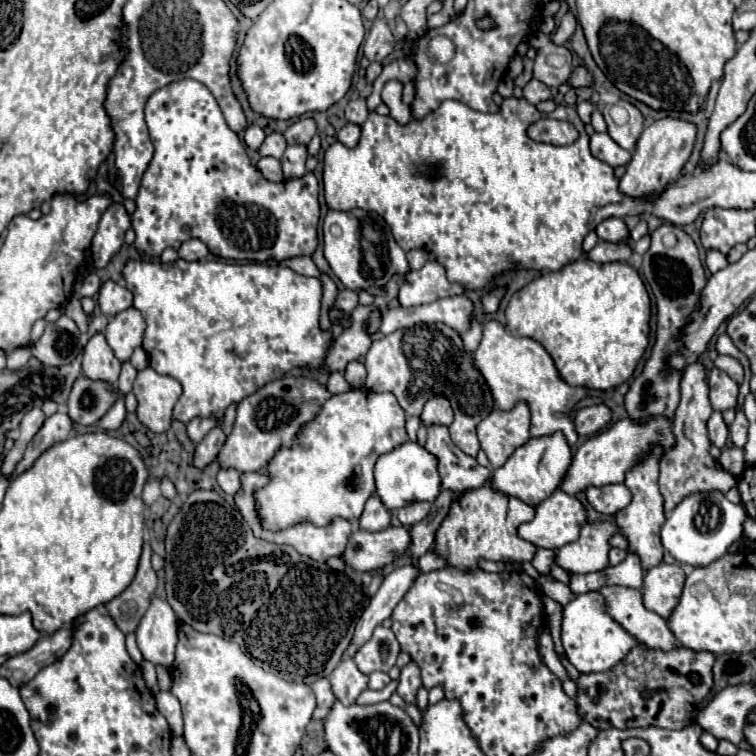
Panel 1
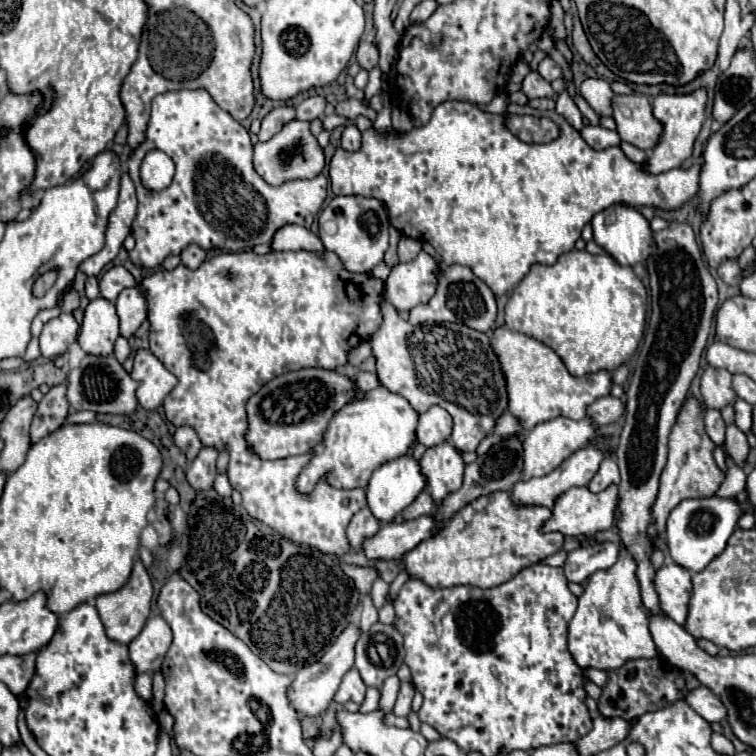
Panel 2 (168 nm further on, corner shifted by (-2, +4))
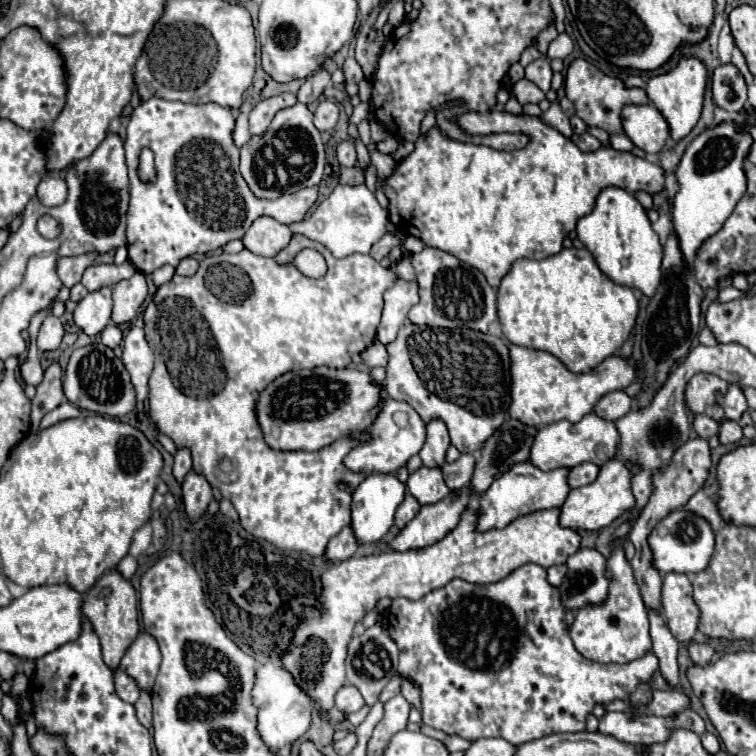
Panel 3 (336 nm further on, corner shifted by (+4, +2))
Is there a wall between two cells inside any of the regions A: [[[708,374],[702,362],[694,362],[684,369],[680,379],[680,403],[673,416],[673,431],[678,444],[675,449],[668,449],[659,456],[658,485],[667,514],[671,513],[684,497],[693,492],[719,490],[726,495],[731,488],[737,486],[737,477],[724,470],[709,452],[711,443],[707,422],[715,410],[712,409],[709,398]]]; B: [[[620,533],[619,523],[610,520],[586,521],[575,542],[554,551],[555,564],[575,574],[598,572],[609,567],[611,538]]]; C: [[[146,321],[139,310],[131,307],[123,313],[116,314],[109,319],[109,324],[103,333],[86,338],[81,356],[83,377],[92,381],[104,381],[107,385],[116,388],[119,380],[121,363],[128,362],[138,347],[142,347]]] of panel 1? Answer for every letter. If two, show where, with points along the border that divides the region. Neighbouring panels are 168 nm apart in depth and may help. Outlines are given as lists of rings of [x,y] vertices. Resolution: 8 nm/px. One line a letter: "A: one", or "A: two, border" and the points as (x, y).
A: one
B: one
C: two, border (103, 332), (105, 342), (120, 363)

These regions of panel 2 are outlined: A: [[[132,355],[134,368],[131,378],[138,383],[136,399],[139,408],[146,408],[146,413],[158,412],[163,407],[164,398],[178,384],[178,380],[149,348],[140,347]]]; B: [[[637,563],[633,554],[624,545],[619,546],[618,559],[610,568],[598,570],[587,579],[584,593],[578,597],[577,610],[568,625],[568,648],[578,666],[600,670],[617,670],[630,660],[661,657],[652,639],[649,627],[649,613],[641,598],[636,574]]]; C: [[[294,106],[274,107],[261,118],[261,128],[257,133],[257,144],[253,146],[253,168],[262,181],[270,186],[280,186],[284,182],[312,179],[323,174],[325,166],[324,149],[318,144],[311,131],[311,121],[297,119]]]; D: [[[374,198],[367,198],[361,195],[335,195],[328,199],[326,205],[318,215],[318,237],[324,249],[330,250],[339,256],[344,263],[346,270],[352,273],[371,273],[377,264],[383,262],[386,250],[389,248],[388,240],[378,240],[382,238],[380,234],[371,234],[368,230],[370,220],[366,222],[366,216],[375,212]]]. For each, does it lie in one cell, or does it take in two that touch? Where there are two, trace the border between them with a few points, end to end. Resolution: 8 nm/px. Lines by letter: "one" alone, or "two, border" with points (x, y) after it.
A: one
B: one
C: two, border (294, 118), (291, 118), (266, 141), (258, 141)
D: one

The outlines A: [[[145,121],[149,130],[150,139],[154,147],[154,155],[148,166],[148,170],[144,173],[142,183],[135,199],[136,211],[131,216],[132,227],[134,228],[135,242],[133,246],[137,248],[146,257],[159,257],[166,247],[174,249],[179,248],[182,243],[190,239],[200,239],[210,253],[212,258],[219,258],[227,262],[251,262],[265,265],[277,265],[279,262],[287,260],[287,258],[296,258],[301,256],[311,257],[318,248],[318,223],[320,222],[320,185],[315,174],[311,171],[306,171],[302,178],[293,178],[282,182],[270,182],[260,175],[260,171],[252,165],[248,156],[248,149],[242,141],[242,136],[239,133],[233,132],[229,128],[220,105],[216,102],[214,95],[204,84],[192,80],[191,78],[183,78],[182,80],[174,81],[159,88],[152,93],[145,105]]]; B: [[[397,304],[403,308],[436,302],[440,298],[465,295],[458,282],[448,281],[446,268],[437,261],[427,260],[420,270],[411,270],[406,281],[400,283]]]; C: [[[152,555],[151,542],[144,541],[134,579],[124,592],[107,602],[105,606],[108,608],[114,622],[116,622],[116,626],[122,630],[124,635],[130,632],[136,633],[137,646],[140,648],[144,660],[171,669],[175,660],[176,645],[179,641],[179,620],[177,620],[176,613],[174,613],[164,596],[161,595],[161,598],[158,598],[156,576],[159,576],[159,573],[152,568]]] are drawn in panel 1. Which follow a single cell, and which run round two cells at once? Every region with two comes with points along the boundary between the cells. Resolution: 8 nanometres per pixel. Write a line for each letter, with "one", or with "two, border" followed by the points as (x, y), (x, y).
A: one
B: one
C: two, border (156, 593), (148, 600), (148, 605), (139, 619), (135, 631)

